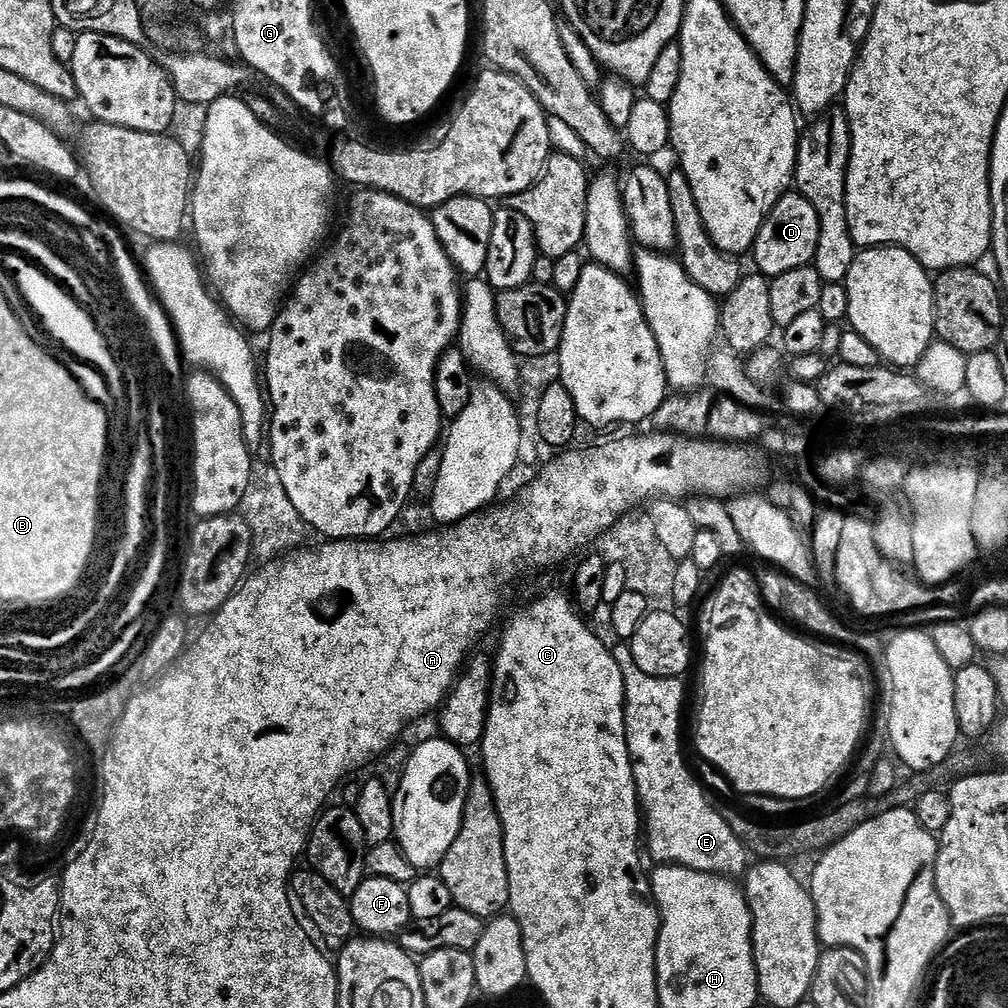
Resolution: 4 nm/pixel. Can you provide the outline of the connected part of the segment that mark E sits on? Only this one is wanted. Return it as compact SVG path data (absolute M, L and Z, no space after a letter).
M620 642L612 648L612 657L624 675L624 725L628 753L632 759L632 773L636 783L636 795L642 809L642 820L646 825L646 852L656 859L657 865L680 864L683 868L708 872L712 876L740 878L750 867L750 853L730 830L728 817L719 812L708 801L704 788L692 777L684 752L680 749L680 715L684 712L684 680L680 678L658 678L642 674L638 662L634 662L632 645Z

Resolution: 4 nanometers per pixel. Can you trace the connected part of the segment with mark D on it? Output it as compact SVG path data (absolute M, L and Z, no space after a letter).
M789 191L770 209L760 228L754 245L755 267L761 276L773 278L811 265L816 258L819 233L820 219L814 206L810 206L808 199L799 192Z

